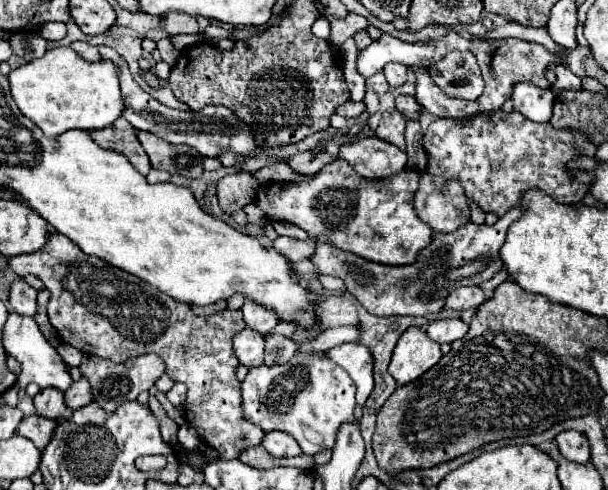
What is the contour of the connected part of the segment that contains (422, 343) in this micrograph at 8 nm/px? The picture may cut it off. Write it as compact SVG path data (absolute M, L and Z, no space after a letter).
M408 328L394 348L388 372L400 386L404 386L420 378L440 358L440 344L432 342L424 330Z

